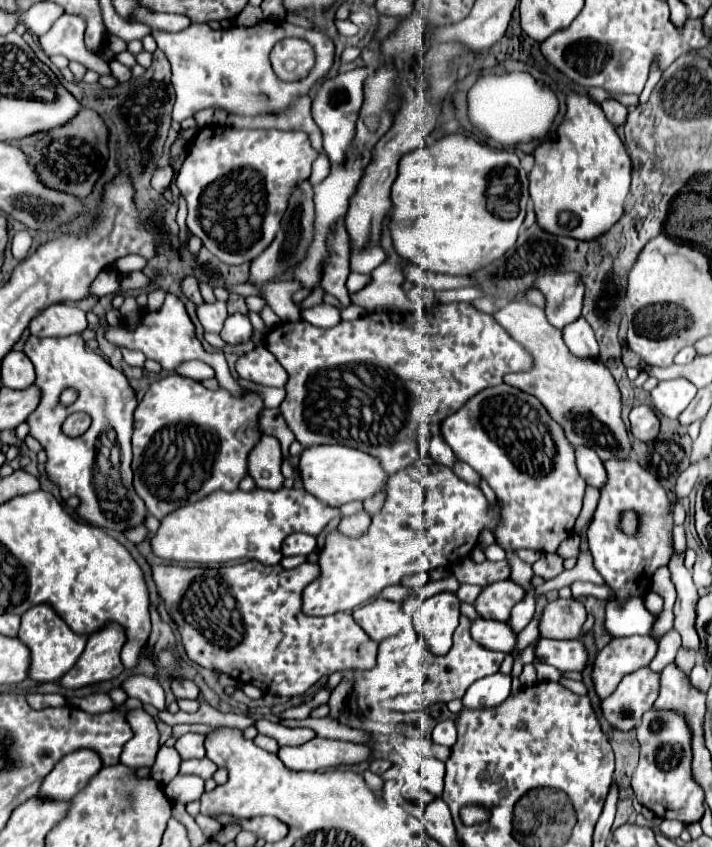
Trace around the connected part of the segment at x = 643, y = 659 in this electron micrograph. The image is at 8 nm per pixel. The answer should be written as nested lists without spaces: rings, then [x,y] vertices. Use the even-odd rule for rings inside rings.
[[[651,636],[613,638],[593,662],[593,686],[595,694],[605,700],[613,694],[621,676],[647,666],[657,654],[657,642]]]

